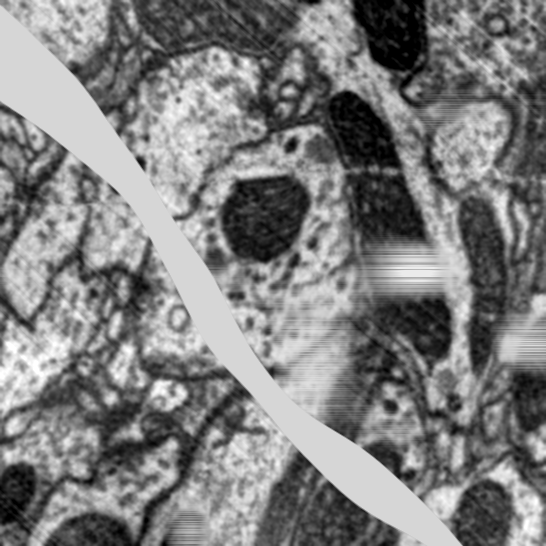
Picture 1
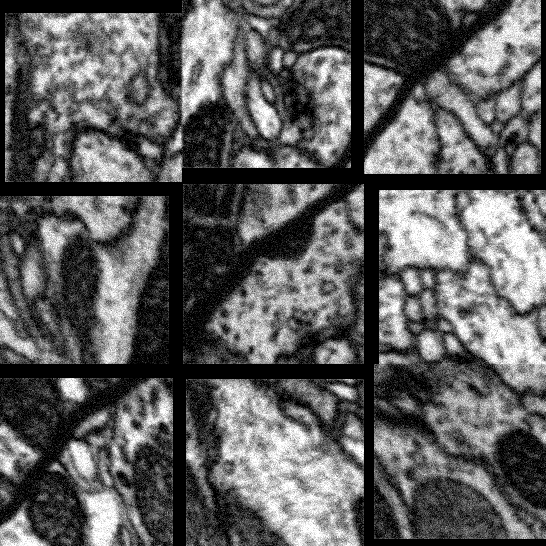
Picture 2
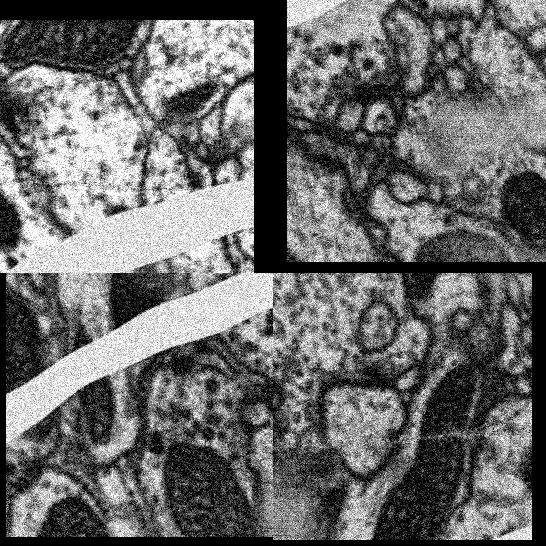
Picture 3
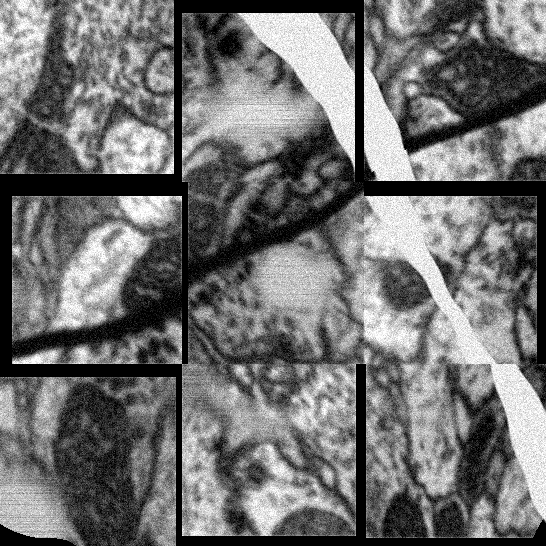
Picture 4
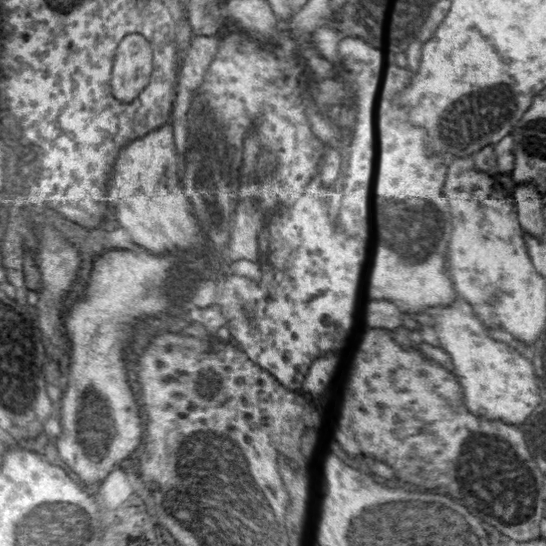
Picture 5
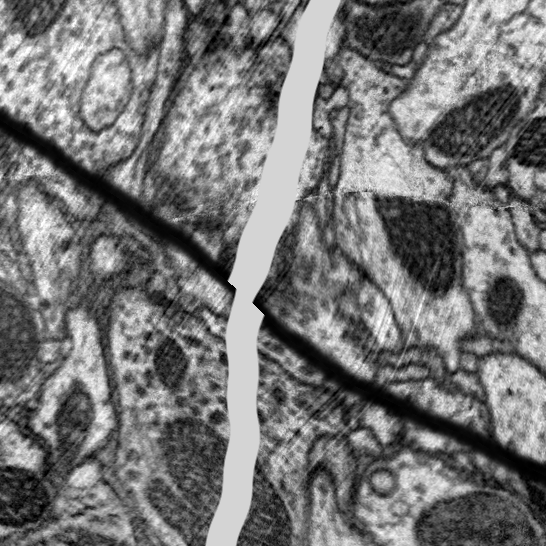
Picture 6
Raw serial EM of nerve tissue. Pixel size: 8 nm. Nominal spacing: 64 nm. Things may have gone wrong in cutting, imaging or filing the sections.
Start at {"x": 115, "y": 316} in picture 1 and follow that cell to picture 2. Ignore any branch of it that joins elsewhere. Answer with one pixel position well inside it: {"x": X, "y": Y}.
{"x": 413, "y": 307}

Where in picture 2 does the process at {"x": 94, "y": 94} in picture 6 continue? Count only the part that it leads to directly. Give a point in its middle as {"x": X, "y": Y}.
{"x": 139, "y": 90}

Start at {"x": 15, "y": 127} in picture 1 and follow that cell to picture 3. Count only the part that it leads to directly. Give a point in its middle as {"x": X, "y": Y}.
{"x": 210, "y": 127}

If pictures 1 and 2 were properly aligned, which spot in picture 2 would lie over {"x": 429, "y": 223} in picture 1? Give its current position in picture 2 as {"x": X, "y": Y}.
{"x": 138, "y": 274}

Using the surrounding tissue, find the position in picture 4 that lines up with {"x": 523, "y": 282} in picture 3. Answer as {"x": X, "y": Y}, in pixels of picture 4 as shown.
{"x": 385, "y": 55}

